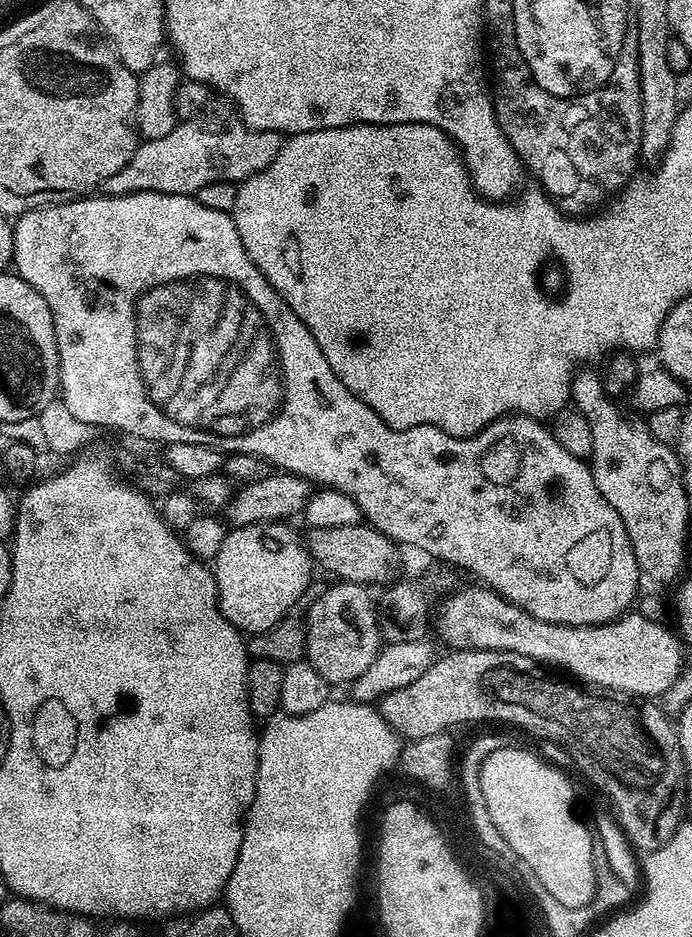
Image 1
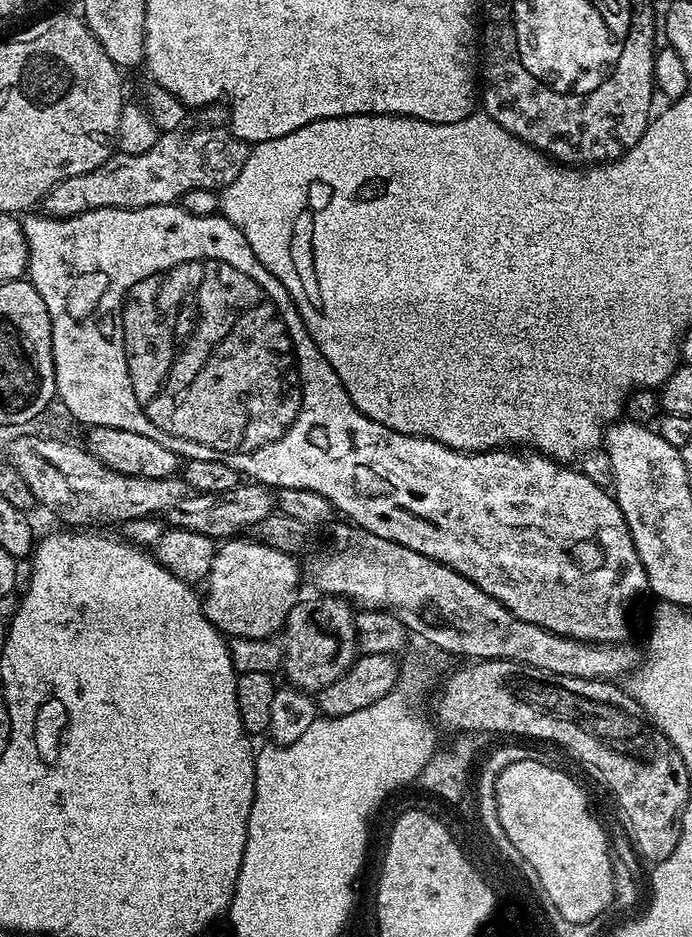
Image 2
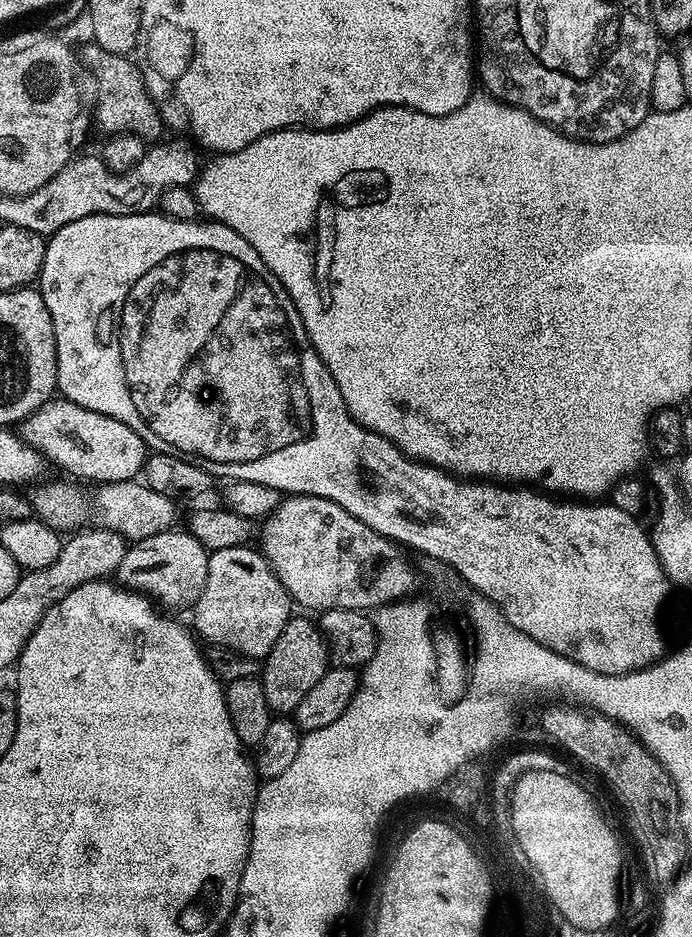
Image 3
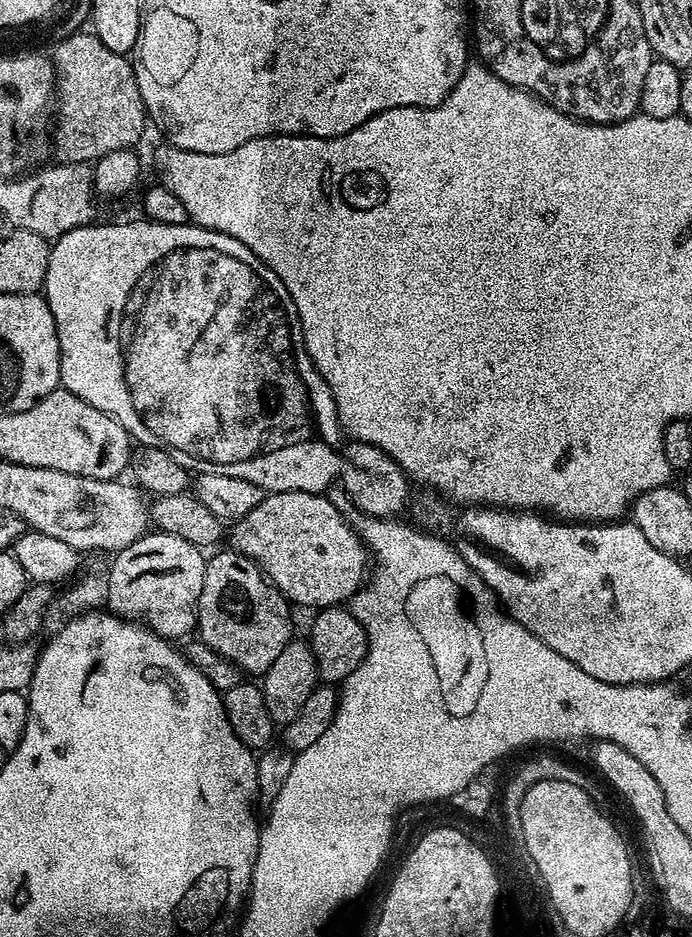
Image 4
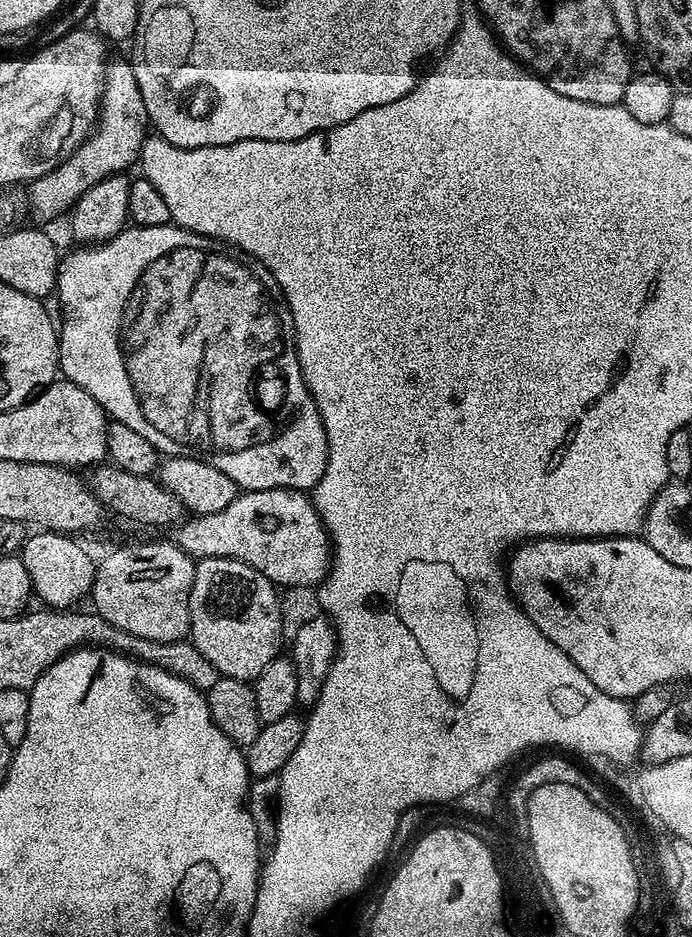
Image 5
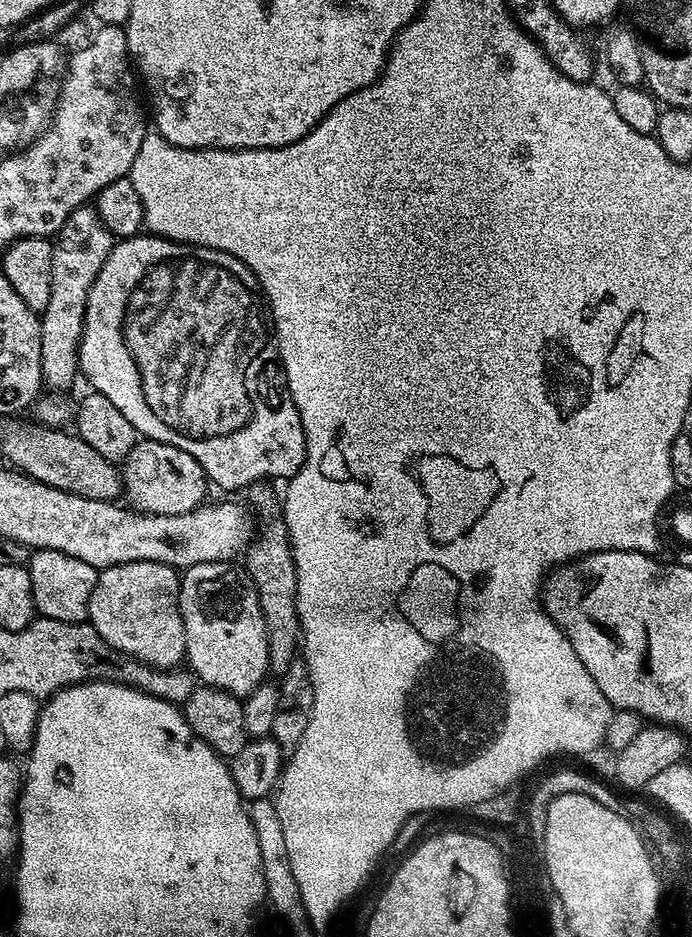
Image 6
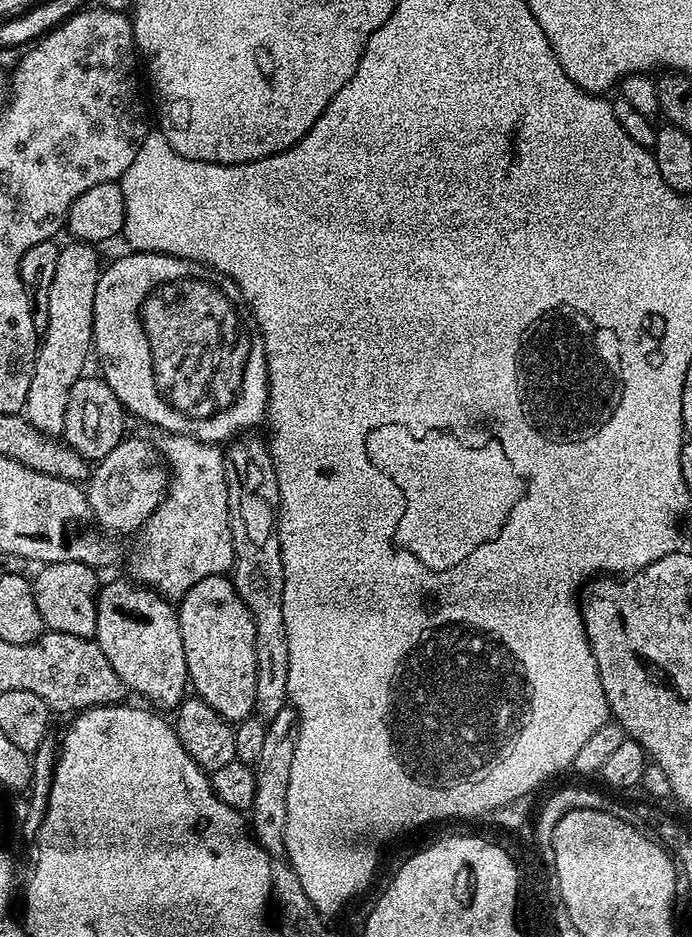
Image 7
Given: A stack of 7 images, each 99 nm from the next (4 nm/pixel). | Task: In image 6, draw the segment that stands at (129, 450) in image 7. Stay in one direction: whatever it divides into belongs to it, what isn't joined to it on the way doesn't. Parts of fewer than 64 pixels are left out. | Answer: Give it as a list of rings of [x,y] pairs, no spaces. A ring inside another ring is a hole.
[[[140,438],[122,461],[122,488],[133,509],[153,516],[177,516],[195,512],[205,503],[210,481],[203,466],[186,450]]]

